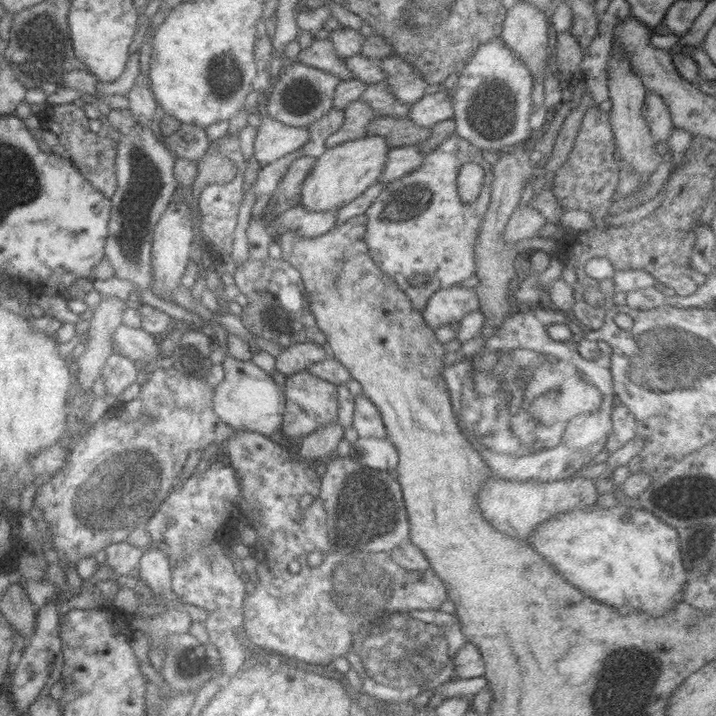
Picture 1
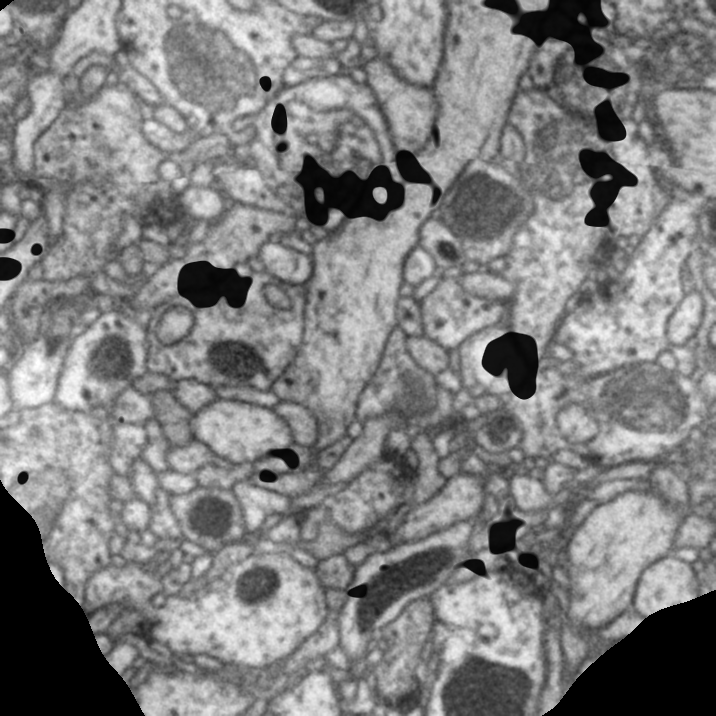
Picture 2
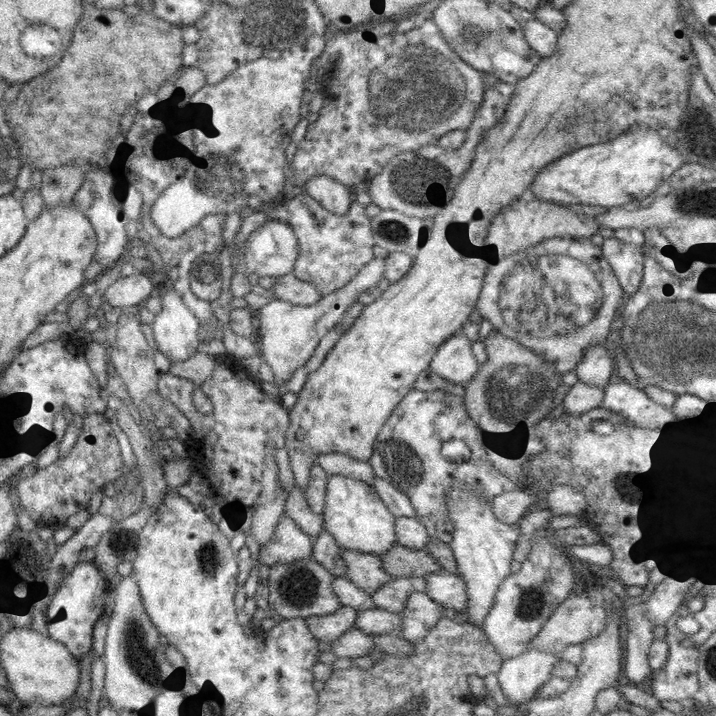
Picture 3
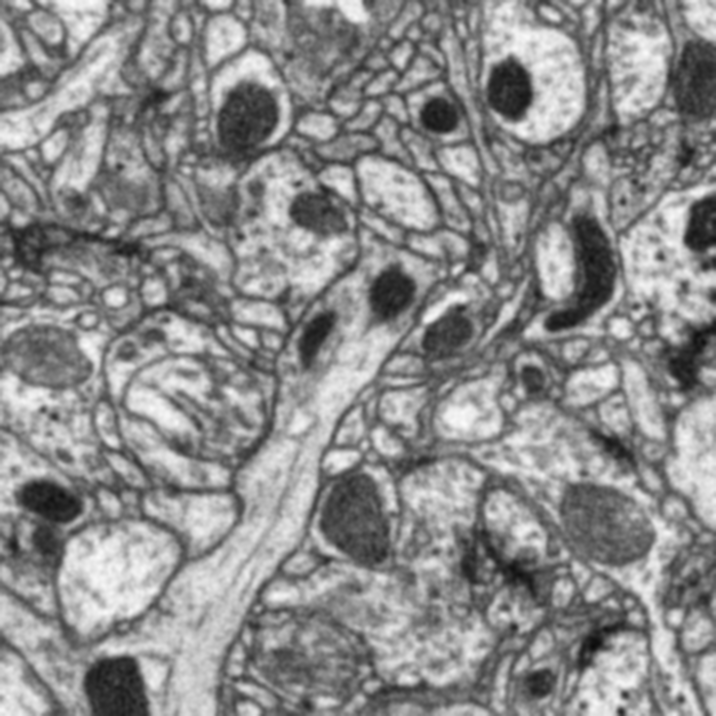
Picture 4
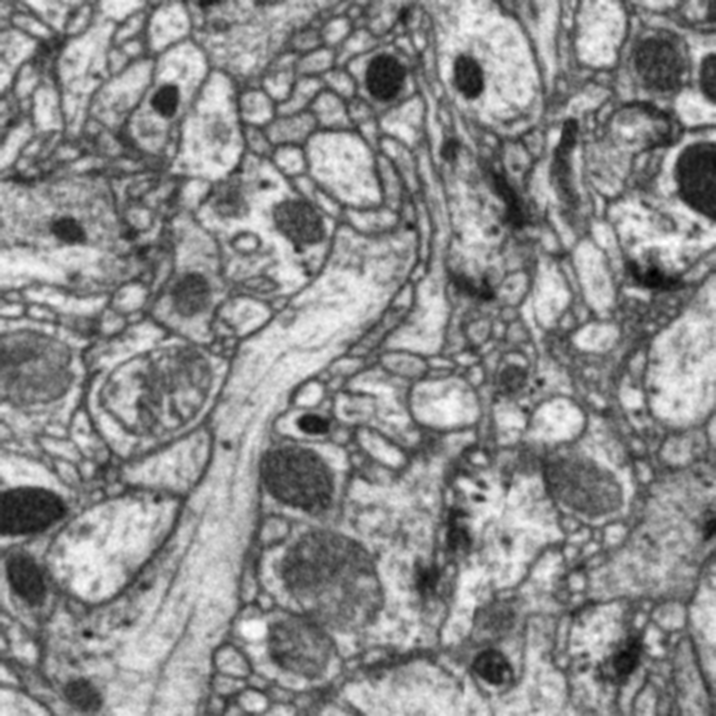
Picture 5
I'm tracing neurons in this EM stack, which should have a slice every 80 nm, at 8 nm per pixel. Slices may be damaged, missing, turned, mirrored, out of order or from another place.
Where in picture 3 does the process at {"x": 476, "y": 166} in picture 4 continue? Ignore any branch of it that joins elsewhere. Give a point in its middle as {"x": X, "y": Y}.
{"x": 287, "y": 544}

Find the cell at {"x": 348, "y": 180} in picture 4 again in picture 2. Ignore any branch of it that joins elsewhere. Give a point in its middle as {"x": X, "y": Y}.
{"x": 196, "y": 397}

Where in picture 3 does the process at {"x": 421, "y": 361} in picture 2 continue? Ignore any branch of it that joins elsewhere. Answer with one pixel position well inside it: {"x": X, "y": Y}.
{"x": 295, "y": 291}

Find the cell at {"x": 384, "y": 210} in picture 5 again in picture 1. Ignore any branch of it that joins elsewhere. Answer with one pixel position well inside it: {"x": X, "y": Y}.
{"x": 311, "y": 225}

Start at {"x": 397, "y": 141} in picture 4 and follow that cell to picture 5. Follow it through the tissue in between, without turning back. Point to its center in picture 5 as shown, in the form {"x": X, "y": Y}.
{"x": 333, "y": 112}

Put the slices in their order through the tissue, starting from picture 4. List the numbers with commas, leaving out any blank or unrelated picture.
4, 1, 2, 5, 3

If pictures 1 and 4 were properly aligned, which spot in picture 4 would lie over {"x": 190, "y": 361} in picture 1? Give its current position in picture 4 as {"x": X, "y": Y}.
{"x": 536, "y": 388}

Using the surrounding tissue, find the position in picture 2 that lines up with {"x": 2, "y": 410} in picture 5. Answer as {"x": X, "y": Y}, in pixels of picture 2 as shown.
{"x": 235, "y": 22}

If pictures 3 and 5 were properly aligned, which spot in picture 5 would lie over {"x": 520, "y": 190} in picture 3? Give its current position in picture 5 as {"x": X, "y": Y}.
{"x": 198, "y": 486}

